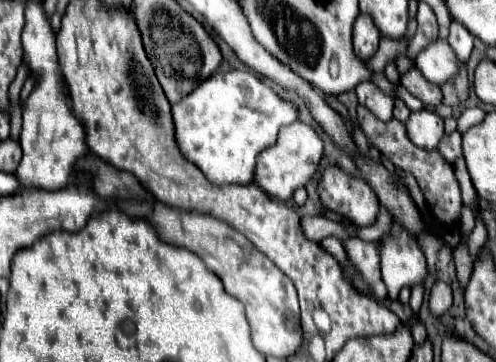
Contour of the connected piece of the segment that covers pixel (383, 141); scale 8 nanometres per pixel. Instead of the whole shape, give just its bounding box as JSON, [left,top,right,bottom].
[358,106,462,228]

